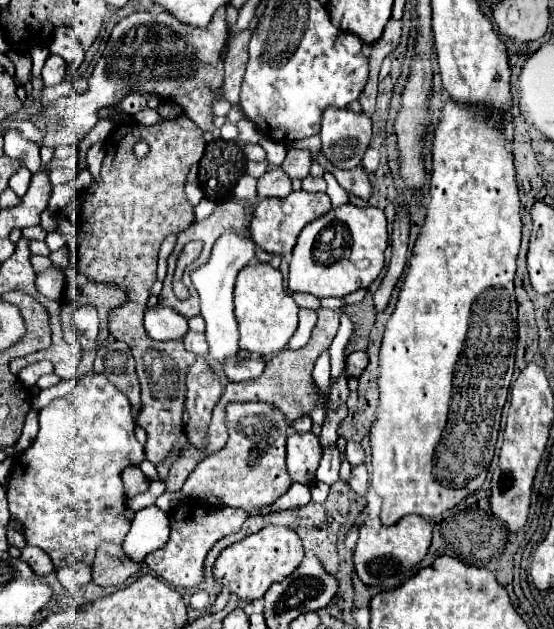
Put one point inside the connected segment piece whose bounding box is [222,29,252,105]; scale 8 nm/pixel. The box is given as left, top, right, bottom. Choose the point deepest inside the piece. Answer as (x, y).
(235, 63)

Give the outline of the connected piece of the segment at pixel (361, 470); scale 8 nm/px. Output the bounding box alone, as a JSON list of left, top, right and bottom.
[348,465,370,495]

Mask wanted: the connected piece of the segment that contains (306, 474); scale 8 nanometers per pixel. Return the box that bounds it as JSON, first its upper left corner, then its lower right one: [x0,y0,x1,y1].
[286,433,320,485]

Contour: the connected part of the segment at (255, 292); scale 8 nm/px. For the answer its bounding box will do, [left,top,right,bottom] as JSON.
[234,263,298,357]

